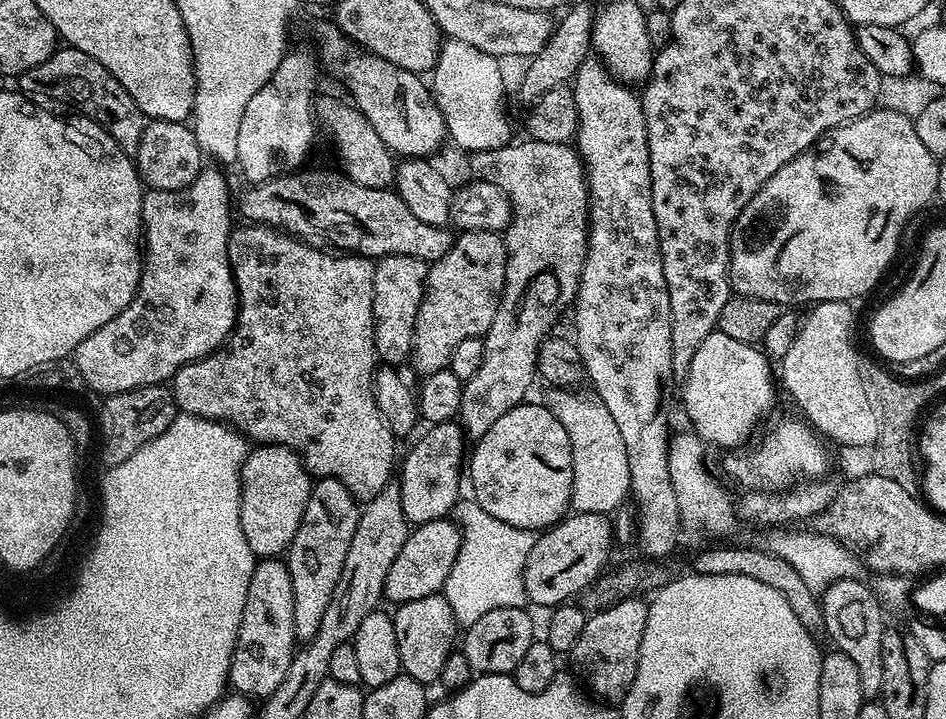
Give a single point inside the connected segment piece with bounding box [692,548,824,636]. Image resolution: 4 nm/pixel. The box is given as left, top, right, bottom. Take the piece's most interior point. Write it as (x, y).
(764, 566)

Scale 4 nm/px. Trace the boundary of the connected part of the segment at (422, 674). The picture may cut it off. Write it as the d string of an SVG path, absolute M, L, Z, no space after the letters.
M442 594L418 598L395 609L392 621L394 634L398 634L398 658L403 675L414 678L425 686L435 685L446 666L446 658L454 650L458 640L458 625L450 602Z

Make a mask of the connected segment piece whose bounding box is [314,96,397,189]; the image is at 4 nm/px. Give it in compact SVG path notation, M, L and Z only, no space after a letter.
M328 96L325 100L317 99L314 104L314 112L320 120L336 135L336 156L340 159L339 167L344 175L349 176L358 186L370 186L371 188L391 189L396 179L397 161L394 154L378 138L374 126L366 122L366 118L351 103L343 104L340 100Z

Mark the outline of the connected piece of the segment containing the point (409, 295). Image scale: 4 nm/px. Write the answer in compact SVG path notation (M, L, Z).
M381 256L374 264L372 287L372 317L374 318L374 346L377 357L385 365L400 366L412 354L414 322L418 306L424 297L424 283L428 281L429 261L409 256Z

